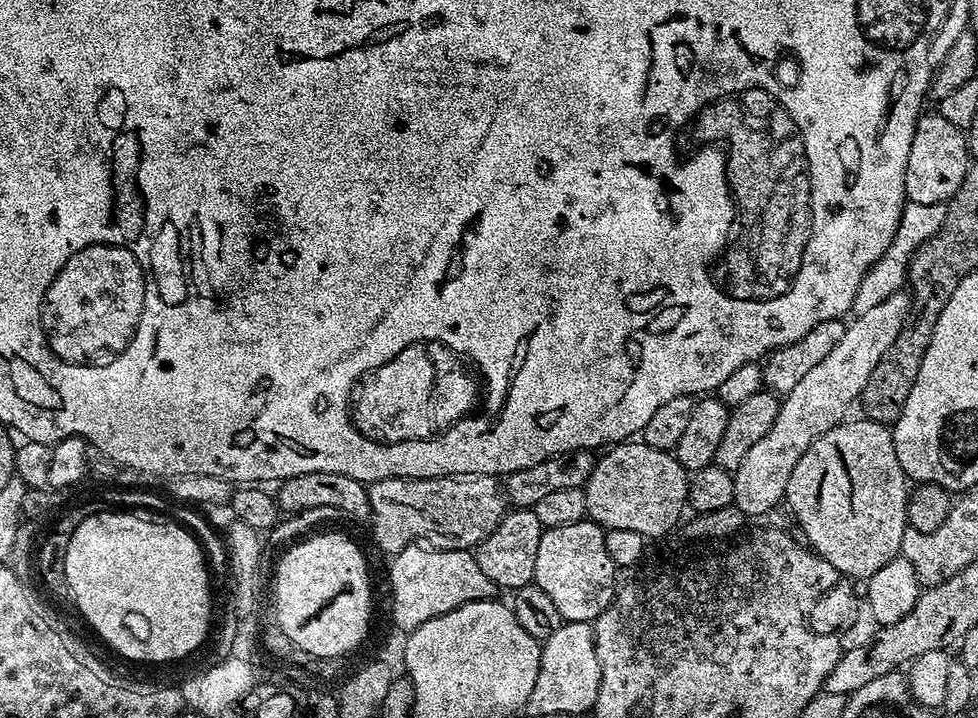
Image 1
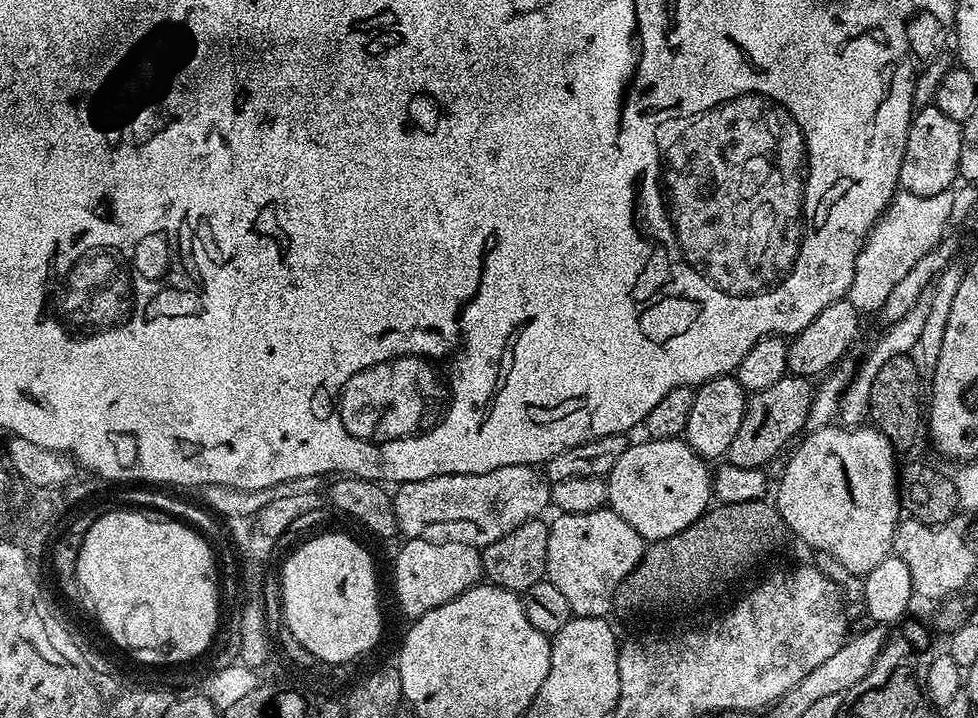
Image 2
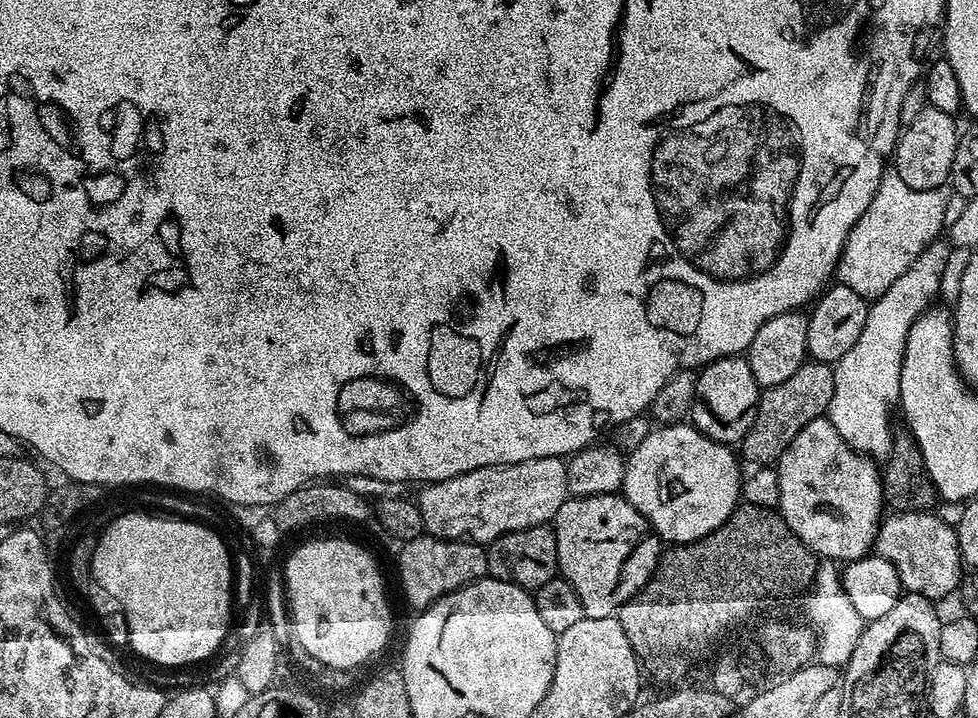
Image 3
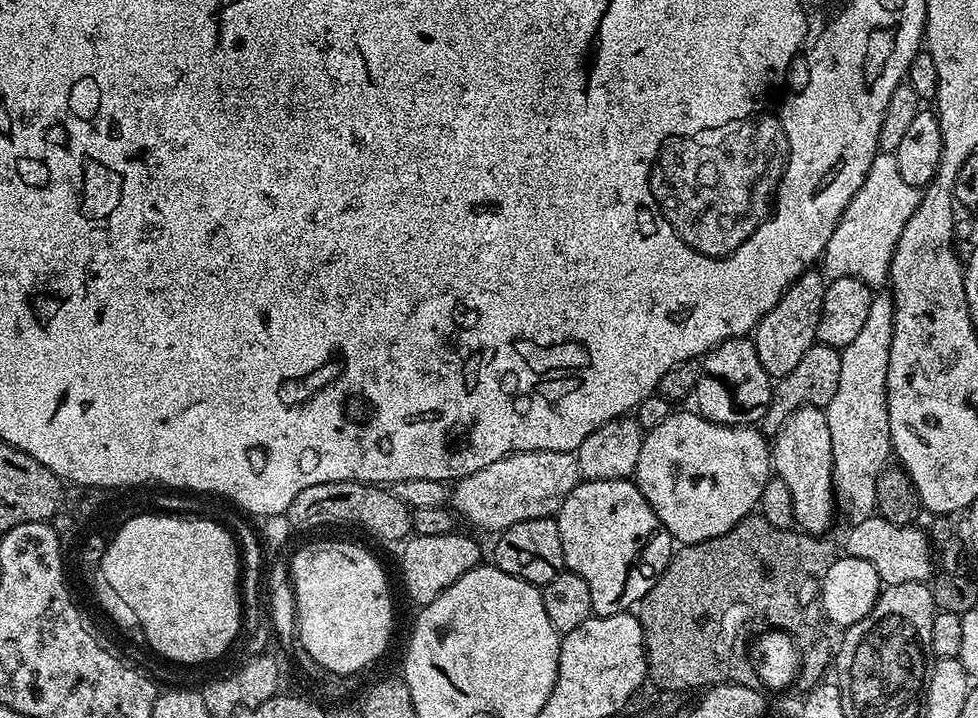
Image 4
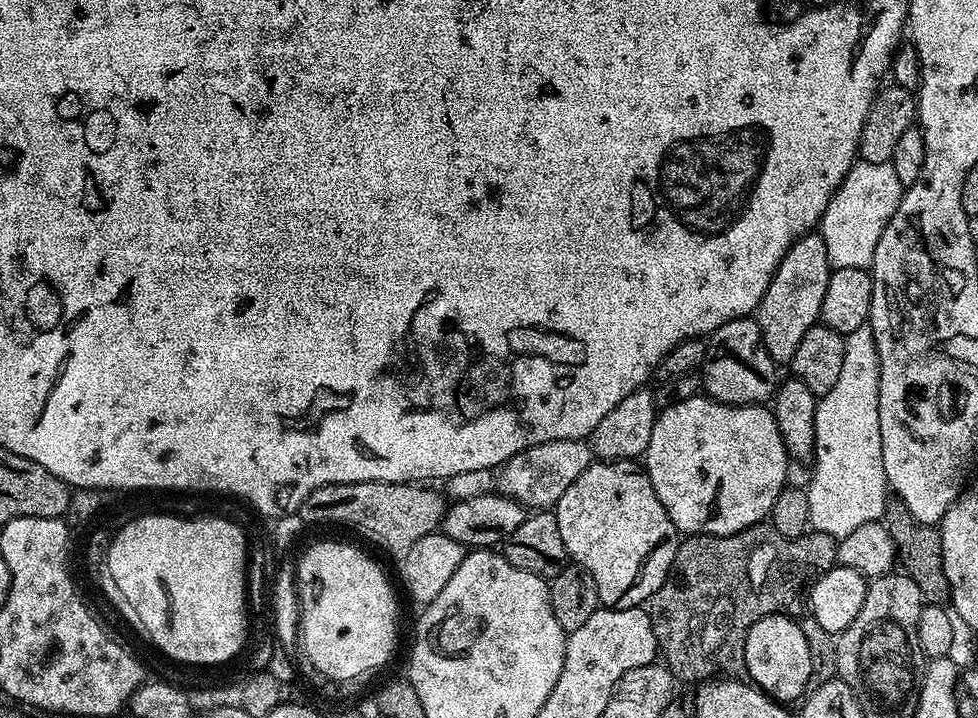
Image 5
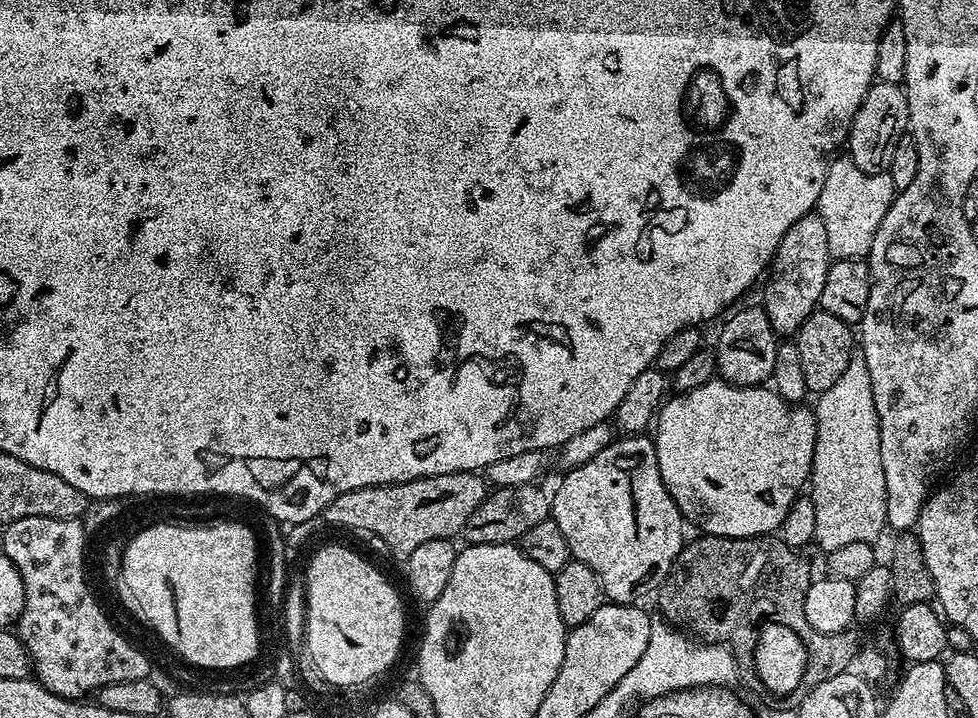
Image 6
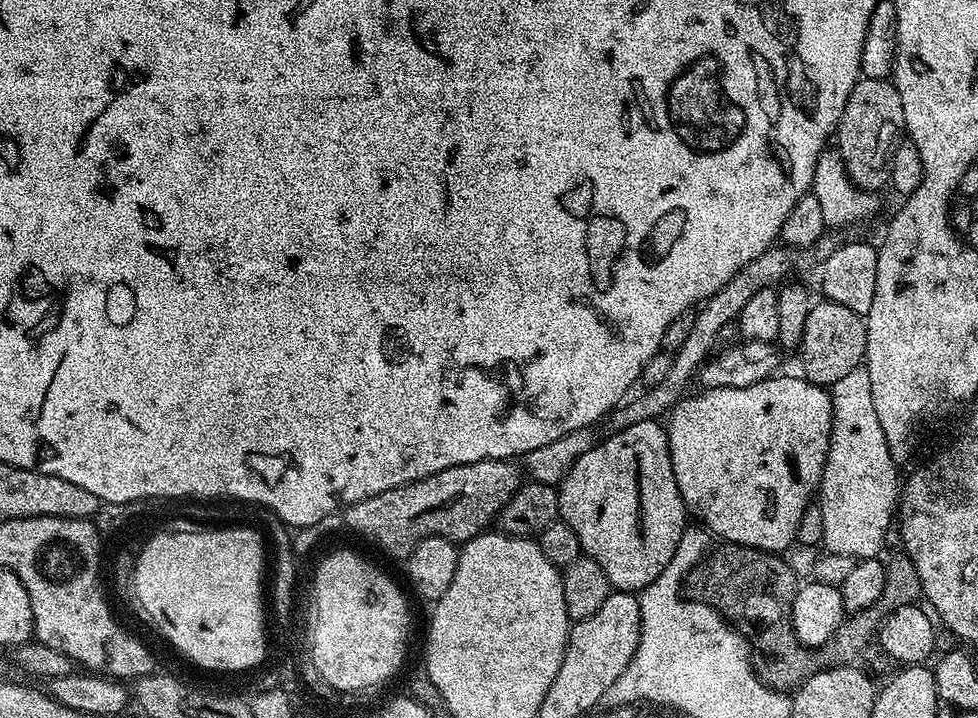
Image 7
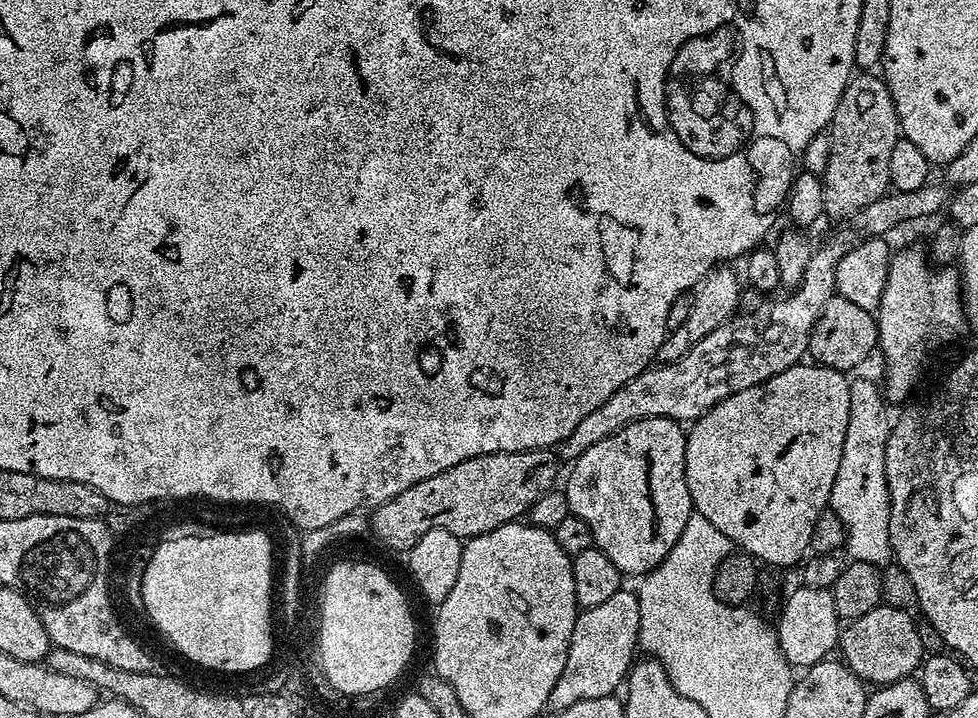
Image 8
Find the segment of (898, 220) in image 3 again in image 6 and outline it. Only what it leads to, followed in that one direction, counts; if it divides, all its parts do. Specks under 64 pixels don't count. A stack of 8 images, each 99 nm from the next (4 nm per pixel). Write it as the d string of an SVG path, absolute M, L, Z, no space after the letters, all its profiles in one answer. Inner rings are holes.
M840 155L828 165L826 181L822 184L822 191L815 207L816 214L825 223L827 241L833 259L863 259L868 255L882 218L886 216L886 211L895 200L897 189L887 172L866 174L854 166L851 156Z

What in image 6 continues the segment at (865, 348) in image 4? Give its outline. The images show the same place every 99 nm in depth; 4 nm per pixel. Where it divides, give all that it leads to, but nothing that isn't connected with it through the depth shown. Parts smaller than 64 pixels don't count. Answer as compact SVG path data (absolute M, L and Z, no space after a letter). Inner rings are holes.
M853 354L850 358L850 366L830 386L830 390L819 393L817 404L814 404L814 415L816 417L816 441L814 442L814 458L812 459L812 475L810 477L810 495L814 502L814 514L818 514L818 526L816 527L815 543L824 547L825 553L838 550L838 546L847 546L849 542L876 542L883 532L886 532L888 523L888 511L886 510L886 474L882 474L882 446L880 445L880 423L874 406L874 390L870 382L870 369L866 366L863 355Z

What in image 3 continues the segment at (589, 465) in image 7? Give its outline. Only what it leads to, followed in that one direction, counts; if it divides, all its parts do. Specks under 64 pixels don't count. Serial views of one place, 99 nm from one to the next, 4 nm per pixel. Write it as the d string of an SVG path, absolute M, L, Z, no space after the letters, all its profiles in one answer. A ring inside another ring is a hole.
M598 494L597 496L577 496L570 498L558 510L554 521L556 545L558 546L558 572L578 594L585 616L606 618L615 616L619 608L627 602L651 578L656 563L662 555L662 541L655 530L630 506L622 494Z

